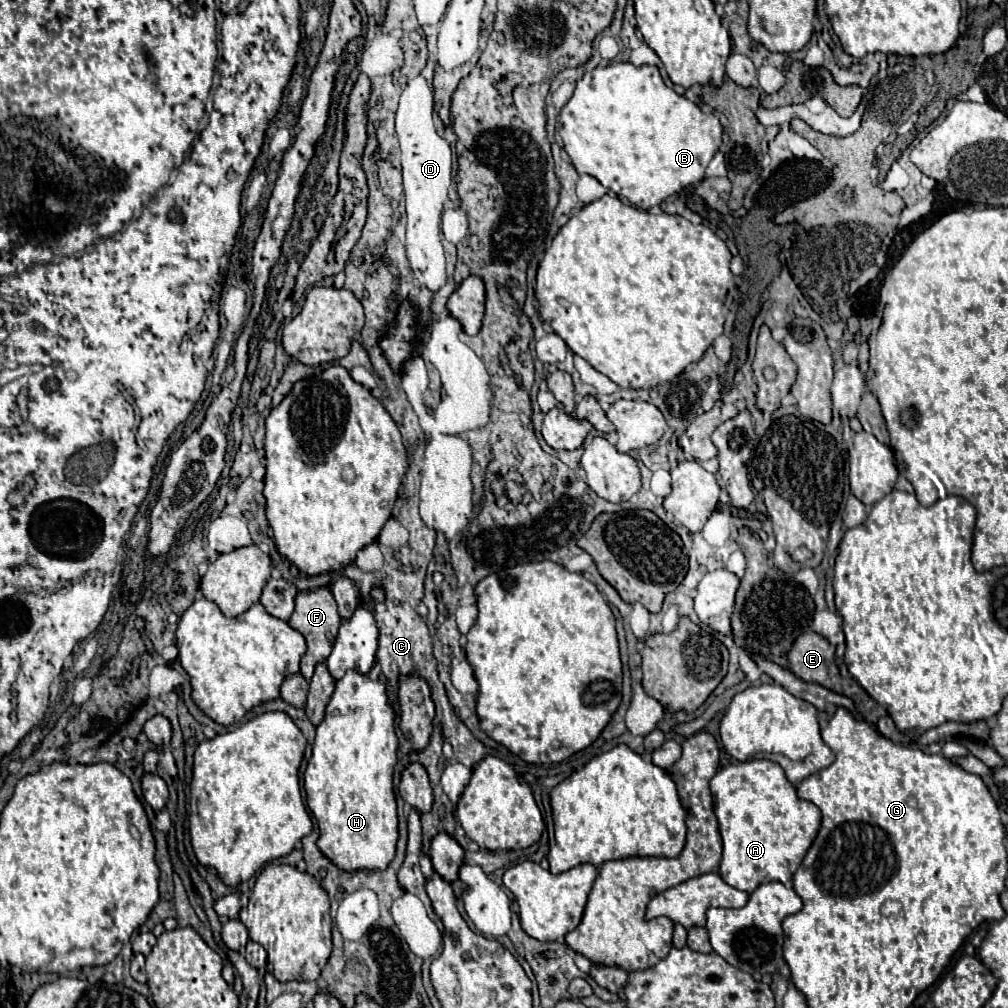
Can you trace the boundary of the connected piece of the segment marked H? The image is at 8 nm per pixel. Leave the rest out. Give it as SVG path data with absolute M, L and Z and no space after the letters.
M347 672L335 684L325 718L317 726L313 756L305 770L307 806L319 824L317 846L341 872L385 870L395 858L395 764L397 736L383 680Z

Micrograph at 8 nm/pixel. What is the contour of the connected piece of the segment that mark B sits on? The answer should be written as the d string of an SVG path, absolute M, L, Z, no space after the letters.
M617 62L603 68L597 66L593 72L587 72L577 80L571 100L559 114L559 136L579 174L597 178L617 196L627 198L635 208L649 210L671 194L705 178L705 168L721 146L723 128L713 114L701 112L697 104L667 88L657 66Z

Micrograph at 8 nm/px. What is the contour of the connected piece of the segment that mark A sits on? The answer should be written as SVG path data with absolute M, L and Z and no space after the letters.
M771 760L729 764L713 776L711 794L723 838L721 878L743 892L753 892L759 884L773 880L789 888L795 868L799 868L817 836L821 824L819 808L801 800L783 768Z

